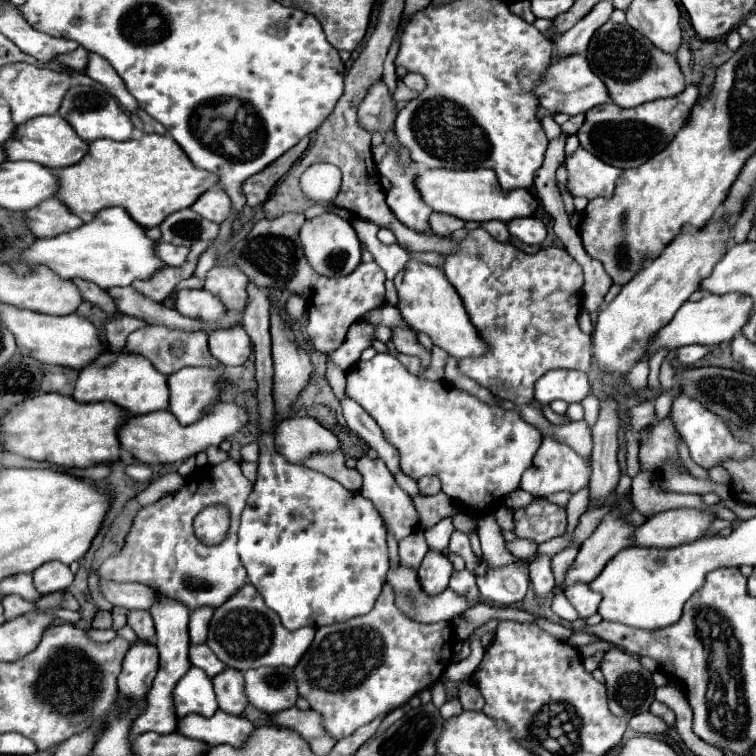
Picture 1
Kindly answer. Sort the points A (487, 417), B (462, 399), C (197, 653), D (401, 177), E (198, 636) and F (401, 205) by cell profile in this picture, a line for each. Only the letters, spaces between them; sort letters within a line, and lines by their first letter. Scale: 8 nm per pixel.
A B
C
D F
E

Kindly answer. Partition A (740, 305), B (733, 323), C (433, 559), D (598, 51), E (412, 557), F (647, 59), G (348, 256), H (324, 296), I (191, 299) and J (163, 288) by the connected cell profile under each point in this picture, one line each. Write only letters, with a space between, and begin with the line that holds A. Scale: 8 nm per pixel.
A B
C
D F
E
G
H
I
J

